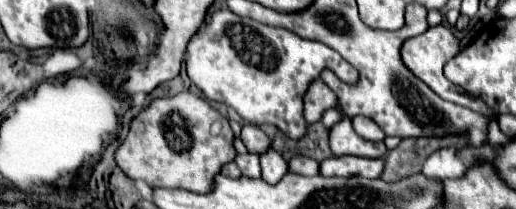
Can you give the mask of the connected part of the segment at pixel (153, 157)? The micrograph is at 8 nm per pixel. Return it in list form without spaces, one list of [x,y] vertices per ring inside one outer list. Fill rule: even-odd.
[[[189,92],[153,100],[131,120],[127,138],[115,150],[117,166],[131,180],[141,178],[151,188],[185,188],[195,192],[207,190],[211,178],[233,158],[233,132],[227,118]]]

